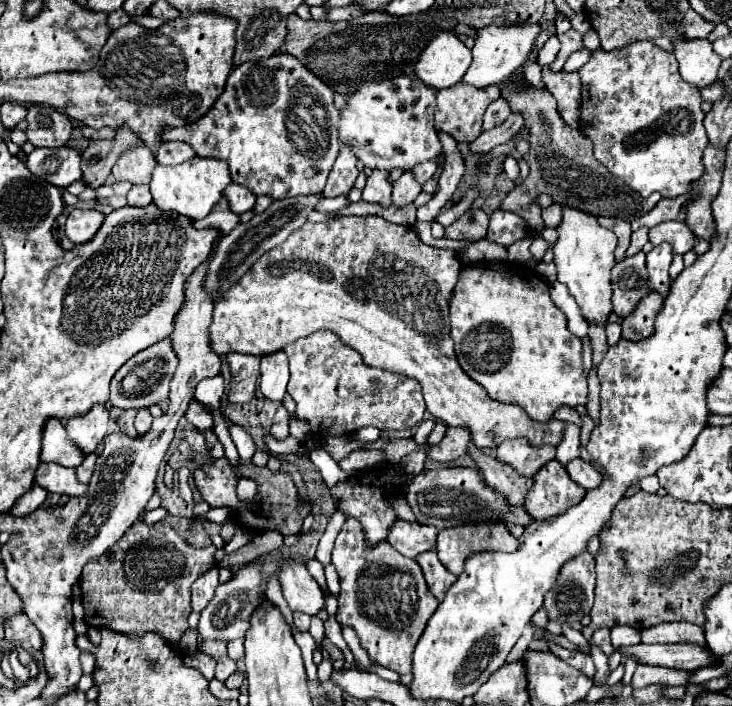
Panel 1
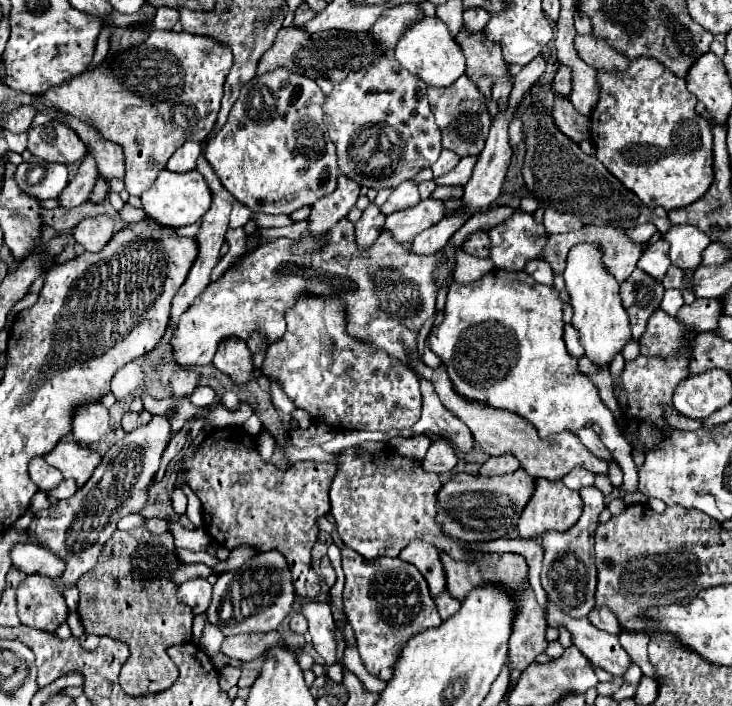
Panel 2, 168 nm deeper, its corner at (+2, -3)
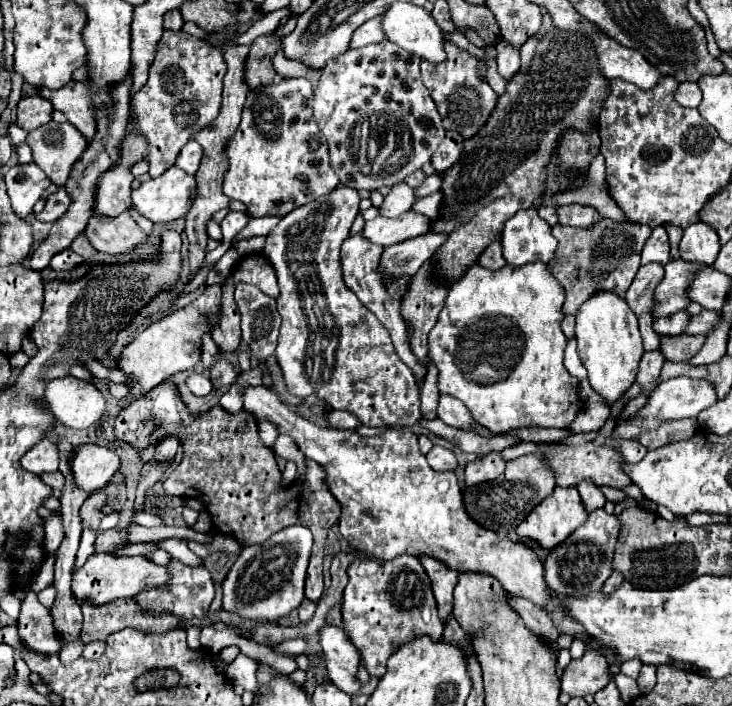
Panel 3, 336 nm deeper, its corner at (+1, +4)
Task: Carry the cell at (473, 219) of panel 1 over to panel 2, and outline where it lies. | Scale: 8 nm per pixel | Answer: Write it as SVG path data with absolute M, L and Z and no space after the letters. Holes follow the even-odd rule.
M475 231L469 235L469 241L463 243L463 251L473 257L489 257L489 237L485 231Z

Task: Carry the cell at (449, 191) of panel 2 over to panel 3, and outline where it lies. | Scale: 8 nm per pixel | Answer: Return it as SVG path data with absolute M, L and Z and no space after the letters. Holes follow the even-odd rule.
M400 182L398 186L392 188L392 192L384 198L382 206L378 208L382 216L388 216L388 218L394 218L394 216L400 216L404 214L406 210L410 210L410 206L416 202L414 198L414 190L408 188L404 182Z

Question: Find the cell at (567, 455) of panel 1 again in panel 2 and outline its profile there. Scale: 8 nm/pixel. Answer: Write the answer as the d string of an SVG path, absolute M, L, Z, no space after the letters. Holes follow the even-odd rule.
M575 467L575 469L571 469L561 481L563 481L569 489L579 491L579 489L585 487L585 485L593 485L593 473L587 471L585 467Z

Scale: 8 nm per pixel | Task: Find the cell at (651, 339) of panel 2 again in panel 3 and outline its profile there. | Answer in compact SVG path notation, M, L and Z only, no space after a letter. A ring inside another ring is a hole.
M678 336L678 338L662 338L660 352L670 362L690 360L704 344L704 336Z

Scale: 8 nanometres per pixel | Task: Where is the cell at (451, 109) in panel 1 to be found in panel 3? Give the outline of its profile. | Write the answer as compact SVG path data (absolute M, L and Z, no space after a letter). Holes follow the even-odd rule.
M444 42L444 50L446 62L430 64L422 60L422 80L438 106L438 112L444 120L444 128L462 134L462 138L472 138L482 128L482 122L486 122L486 118L490 116L490 110L494 108L498 94L478 74L476 56L472 56L468 50L458 48L452 42Z

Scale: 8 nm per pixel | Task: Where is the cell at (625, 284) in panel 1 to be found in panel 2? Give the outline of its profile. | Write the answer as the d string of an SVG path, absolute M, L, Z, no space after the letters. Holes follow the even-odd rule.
M639 267L621 283L621 301L629 315L631 333L635 339L639 339L645 331L645 321L649 319L649 313L659 307L661 293L663 285Z

